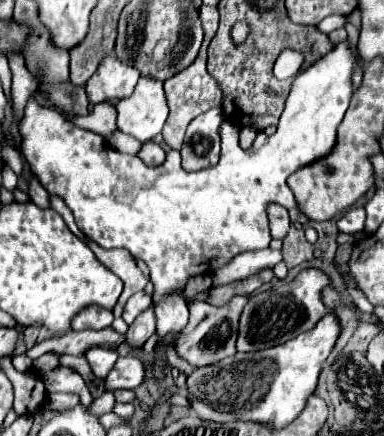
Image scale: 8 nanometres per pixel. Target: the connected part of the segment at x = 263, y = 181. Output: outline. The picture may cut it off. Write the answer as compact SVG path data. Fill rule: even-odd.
M348 38L336 44L322 60L310 64L294 78L276 134L266 136L264 132L260 132L254 144L248 150L244 150L238 144L238 128L230 122L222 122L220 136L224 142L224 150L220 162L200 172L186 172L180 166L178 150L174 150L174 154L168 154L164 164L150 168L138 156L116 152L102 140L100 134L74 126L62 114L40 106L38 100L30 96L24 110L24 118L20 120L20 150L30 170L38 176L38 180L50 194L58 194L64 198L66 206L76 218L78 228L88 238L98 242L102 248L126 248L136 258L148 264L150 280L154 284L152 310L156 314L156 336L158 344L164 344L170 366L178 368L180 364L184 364L184 360L176 356L174 344L176 336L180 336L180 332L188 324L188 304L184 304L182 296L184 286L192 276L206 272L212 274L216 268L226 266L228 262L232 262L234 256L242 252L268 248L272 238L268 232L266 204L276 202L288 210L298 208L296 198L292 196L292 190L288 188L286 180L300 166L306 166L332 150L336 142L336 128L342 122L352 98L352 72L356 72L356 68L360 66L362 60L358 56L358 50L350 46ZM166 336L174 338L166 342Z

